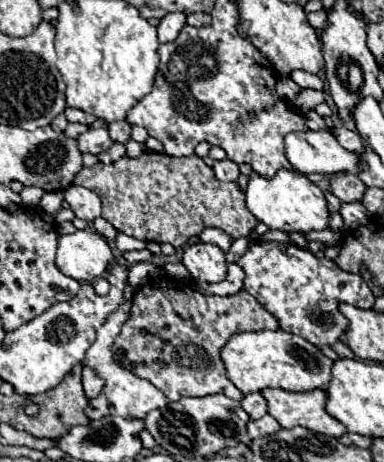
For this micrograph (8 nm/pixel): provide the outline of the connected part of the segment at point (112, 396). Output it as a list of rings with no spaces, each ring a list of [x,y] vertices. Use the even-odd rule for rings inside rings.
[[[125,313],[109,315],[109,317],[105,319],[105,323],[99,327],[95,343],[93,343],[93,345],[89,347],[89,351],[87,351],[85,365],[93,367],[95,373],[105,381],[105,387],[103,387],[103,391],[99,393],[99,397],[91,399],[89,405],[87,405],[87,409],[85,409],[85,415],[87,415],[89,419],[99,419],[99,417],[103,417],[103,415],[121,415],[121,417],[145,419],[145,415],[147,415],[149,411],[153,411],[153,409],[163,409],[163,407],[169,403],[169,399],[167,399],[155,385],[151,385],[147,379],[141,379],[141,377],[137,377],[135,373],[131,373],[131,371],[127,371],[125,367],[121,367],[121,365],[115,363],[111,347],[113,347],[113,341],[115,341],[115,337],[119,335],[121,325],[123,325],[125,321],[127,321]]]

